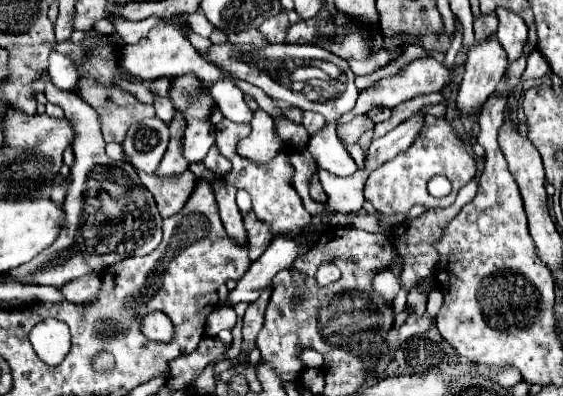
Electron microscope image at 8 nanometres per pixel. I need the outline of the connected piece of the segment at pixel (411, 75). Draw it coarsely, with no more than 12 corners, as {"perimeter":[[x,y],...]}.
{"perimeter":[[416,59],[364,91],[345,124],[372,107],[396,107],[452,83],[452,69]]}

